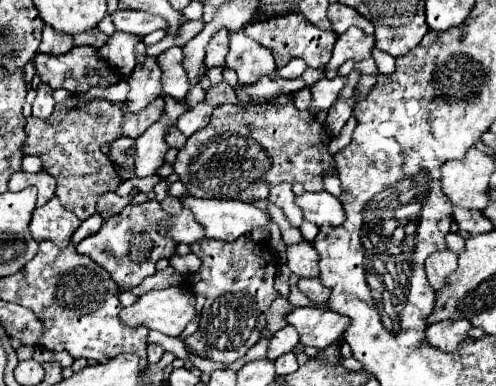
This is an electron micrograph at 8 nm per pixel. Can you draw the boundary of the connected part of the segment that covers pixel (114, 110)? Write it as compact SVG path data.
M73 94L69 100L57 104L55 112L47 120L35 116L27 118L27 140L23 150L43 160L45 172L55 176L57 180L55 196L61 200L65 210L73 212L79 220L87 220L89 216L93 216L97 198L105 192L115 192L121 184L109 156L101 152L101 146L111 144L119 136L119 132L125 132L131 138L141 136L151 124L161 118L163 98L153 100L143 112L129 112L127 116L121 112L121 106L123 104L113 104L107 100L83 102L77 94Z

